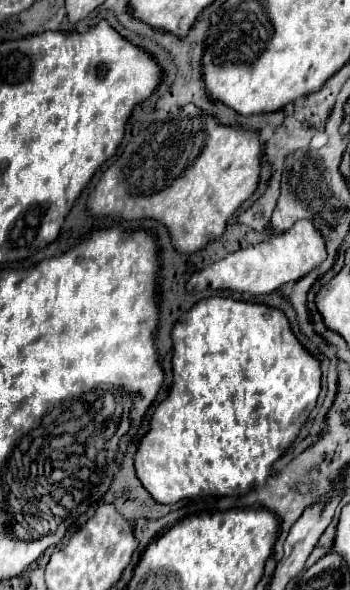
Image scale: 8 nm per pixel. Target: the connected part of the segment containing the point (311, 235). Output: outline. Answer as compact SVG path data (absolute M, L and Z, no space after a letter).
M298 221L292 229L276 233L258 245L244 247L226 255L222 261L212 263L202 269L200 275L192 275L188 281L188 291L204 289L232 289L238 293L272 293L286 283L294 283L314 271L326 259L326 241L324 235L314 227L312 221Z

